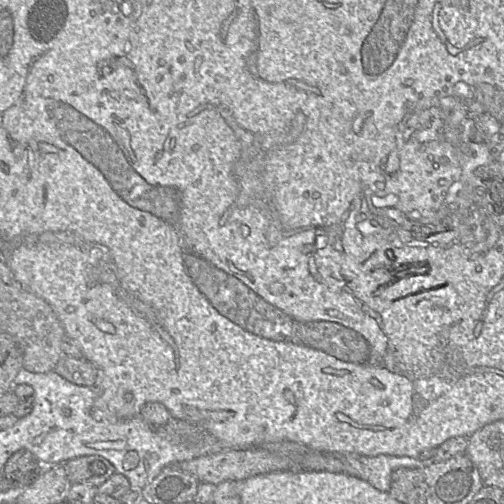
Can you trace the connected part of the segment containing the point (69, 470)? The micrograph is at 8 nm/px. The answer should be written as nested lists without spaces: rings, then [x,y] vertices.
[[[98,455],[74,458],[65,462],[63,466],[72,484],[80,483],[98,487],[116,473],[114,466]]]

